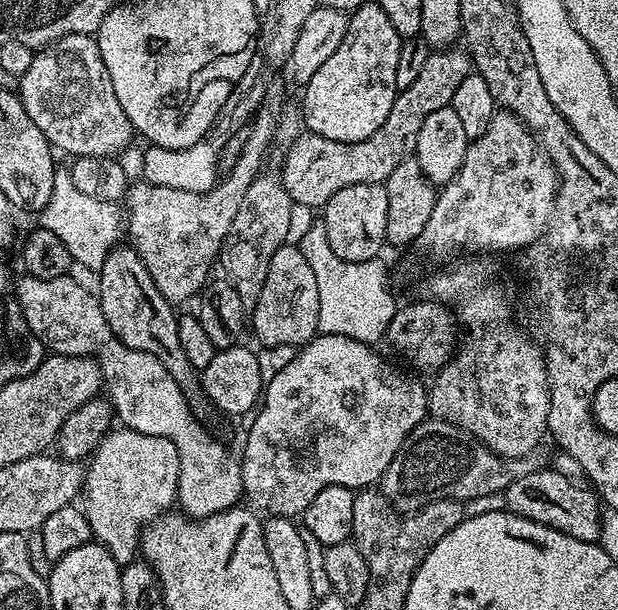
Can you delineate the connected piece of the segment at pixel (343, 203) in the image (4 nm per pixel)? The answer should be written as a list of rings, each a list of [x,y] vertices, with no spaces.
[[[353,183],[353,187],[341,187],[333,199],[329,199],[321,210],[321,223],[333,247],[333,255],[346,261],[361,263],[380,256],[387,240],[389,219],[389,195],[386,184]]]

